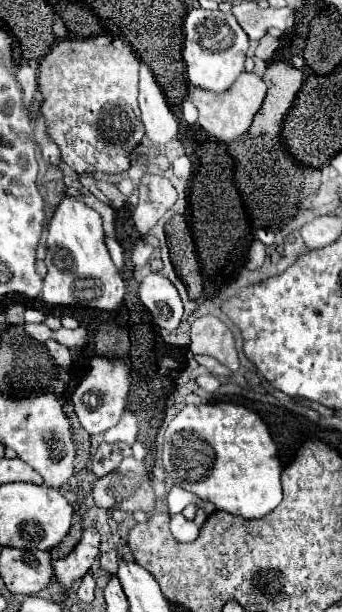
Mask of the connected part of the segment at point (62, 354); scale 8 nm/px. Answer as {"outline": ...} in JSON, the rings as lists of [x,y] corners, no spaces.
{"outline":[[[49,339],[45,345],[47,345],[51,357],[53,357],[63,369],[69,369],[69,365],[71,365],[71,353],[69,353],[69,349],[67,349],[65,345],[53,341],[53,339]]]}

